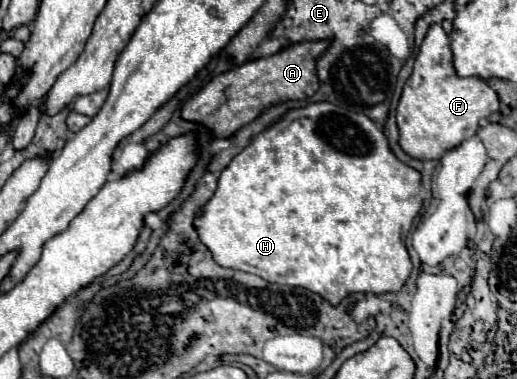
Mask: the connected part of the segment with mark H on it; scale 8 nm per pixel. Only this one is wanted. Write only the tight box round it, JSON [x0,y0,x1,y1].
[197,101,423,305]

